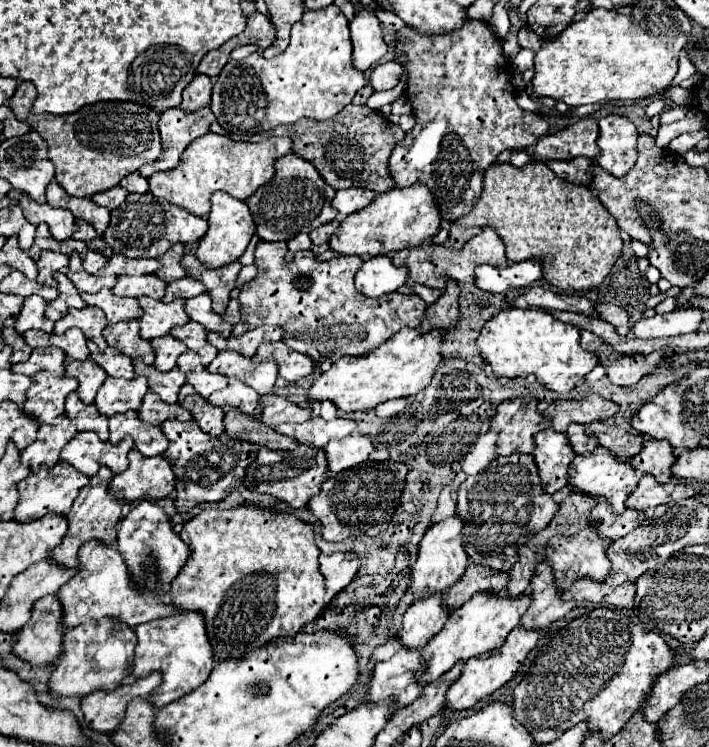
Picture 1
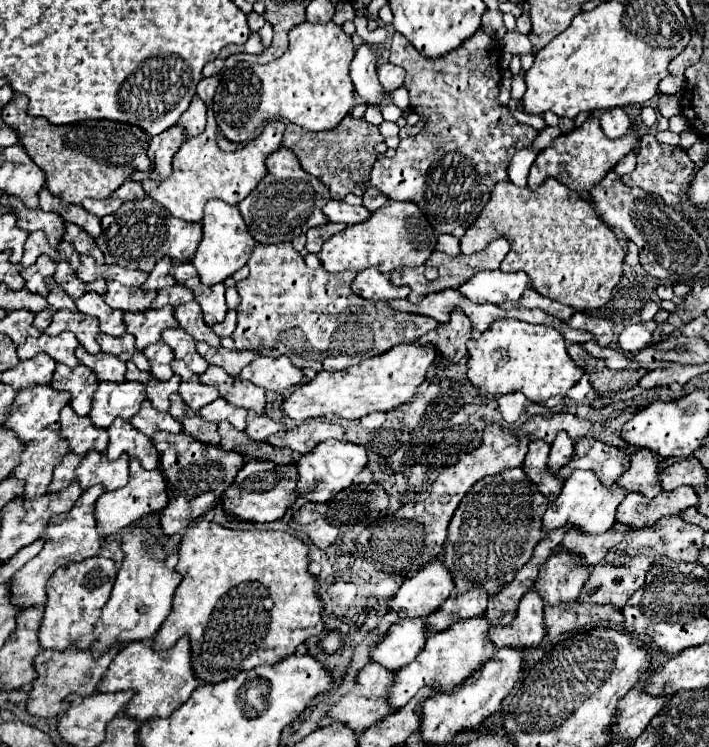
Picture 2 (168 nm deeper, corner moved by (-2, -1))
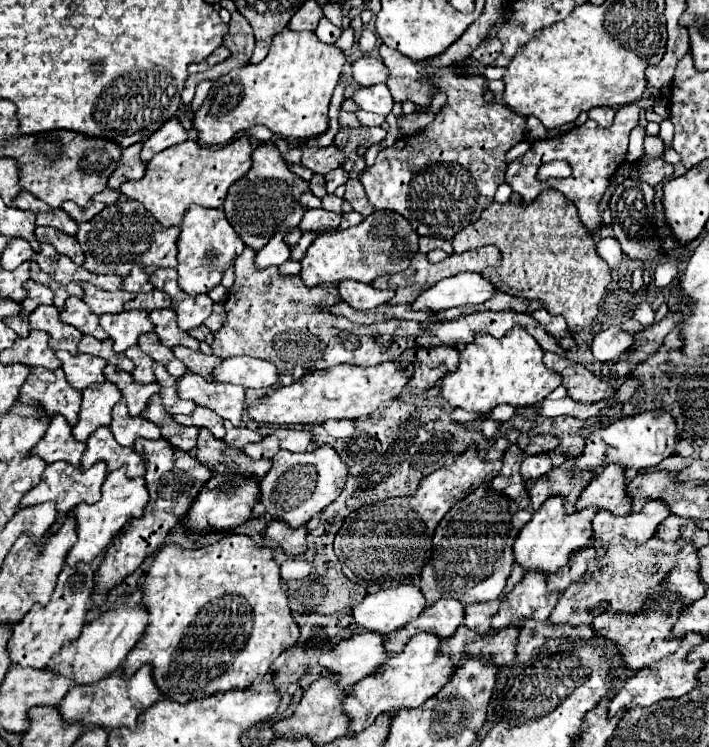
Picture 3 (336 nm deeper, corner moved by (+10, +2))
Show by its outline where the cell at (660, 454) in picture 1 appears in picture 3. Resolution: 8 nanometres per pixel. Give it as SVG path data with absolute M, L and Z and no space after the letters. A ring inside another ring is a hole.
M610 464L604 468L602 474L598 474L580 494L576 502L576 510L584 508L596 508L596 510L608 510L616 516L624 516L630 512L632 498L626 494L624 484L624 470L618 464Z

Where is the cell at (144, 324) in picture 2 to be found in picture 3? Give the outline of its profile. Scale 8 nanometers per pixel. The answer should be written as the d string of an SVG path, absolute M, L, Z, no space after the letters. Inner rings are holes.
M130 310L120 314L104 314L100 316L100 326L108 332L114 342L114 350L120 354L126 348L138 342L138 336L144 332L152 332L154 326L144 310Z

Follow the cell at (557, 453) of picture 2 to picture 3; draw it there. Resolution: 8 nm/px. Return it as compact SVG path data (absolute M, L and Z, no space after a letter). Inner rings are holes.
M546 454L546 456L526 456L520 470L522 470L524 480L534 480L534 478L548 474L548 470L552 470L550 454Z

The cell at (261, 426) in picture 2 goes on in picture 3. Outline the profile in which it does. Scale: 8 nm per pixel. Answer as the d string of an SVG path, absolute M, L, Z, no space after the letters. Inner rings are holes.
M228 420L224 422L224 428L226 428L224 442L226 442L228 446L232 446L232 448L242 448L242 446L248 444L248 442L260 442L260 440L262 440L258 432L250 430L250 428L244 428L244 426L234 428Z

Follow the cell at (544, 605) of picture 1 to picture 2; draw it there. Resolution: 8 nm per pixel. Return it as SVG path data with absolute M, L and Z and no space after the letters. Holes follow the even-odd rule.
M530 589L524 593L516 617L510 625L490 627L488 637L496 647L532 647L538 645L544 637L544 601L540 601L540 593Z

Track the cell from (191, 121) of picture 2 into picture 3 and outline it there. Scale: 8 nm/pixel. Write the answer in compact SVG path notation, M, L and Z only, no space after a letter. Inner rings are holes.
M170 118L160 130L156 130L156 134L152 134L150 138L146 138L142 142L140 158L146 164L154 154L158 154L174 144L180 144L184 140L188 140L188 132L182 128L182 124L176 118Z

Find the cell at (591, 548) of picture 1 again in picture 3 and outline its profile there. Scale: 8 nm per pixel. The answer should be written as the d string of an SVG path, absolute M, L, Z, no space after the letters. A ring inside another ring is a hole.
M528 572L522 582L502 600L504 608L492 618L492 628L502 630L508 626L522 624L524 620L546 620L558 602L558 592L548 594L546 576Z

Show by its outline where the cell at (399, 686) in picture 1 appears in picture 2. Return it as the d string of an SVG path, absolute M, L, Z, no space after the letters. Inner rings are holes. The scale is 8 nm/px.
M370 661L360 673L358 673L358 681L354 685L354 689L344 695L328 713L328 717L332 721L342 721L348 727L356 729L356 731L364 731L370 725L374 725L376 721L382 721L386 715L390 715L394 709L388 705L388 689L392 687L394 681L394 671L386 671L382 665L376 665L374 661Z

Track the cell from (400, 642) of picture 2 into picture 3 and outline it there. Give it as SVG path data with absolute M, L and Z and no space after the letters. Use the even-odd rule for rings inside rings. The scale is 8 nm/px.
M374 632L352 634L340 640L332 650L318 658L318 664L336 676L336 686L342 690L370 676L390 656L384 650L384 638Z

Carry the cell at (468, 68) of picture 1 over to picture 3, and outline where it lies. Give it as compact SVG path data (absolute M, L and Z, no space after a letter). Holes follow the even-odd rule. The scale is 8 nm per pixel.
M386 44L380 46L380 58L390 70L386 84L396 102L410 100L426 106L430 104L434 86L440 86L440 90L448 94L448 102L442 108L442 112L436 114L436 118L422 130L422 134L400 138L390 148L380 150L374 166L360 174L360 182L364 186L368 200L376 210L392 210L402 214L412 224L414 232L420 236L436 236L452 240L456 232L476 222L482 210L486 210L486 206L492 202L498 186L504 182L506 152L524 140L526 120L502 104L486 102L482 96L484 94L482 90L486 88L482 76L456 76L456 68L442 68L430 82L422 82L420 80L422 70L430 64L430 60L412 62L410 58L388 48Z

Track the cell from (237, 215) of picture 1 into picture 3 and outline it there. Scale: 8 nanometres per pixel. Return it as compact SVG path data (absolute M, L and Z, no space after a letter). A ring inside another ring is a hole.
M188 206L184 212L184 220L180 224L178 236L178 286L190 294L208 294L214 286L220 284L224 272L234 266L234 260L242 254L244 242L232 226L228 224L224 210L220 208L202 208L202 206Z

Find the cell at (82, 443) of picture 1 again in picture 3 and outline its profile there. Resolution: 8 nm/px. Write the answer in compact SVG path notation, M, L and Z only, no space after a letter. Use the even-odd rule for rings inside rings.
M54 462L54 464L46 466L40 484L36 488L32 488L28 494L24 494L24 498L20 500L20 508L24 508L24 506L36 506L36 504L52 500L52 502L56 502L58 514L66 514L68 510L72 510L80 502L94 504L94 502L100 500L100 488L102 488L102 482L104 482L106 474L108 472L106 472L106 464L104 462L96 462L96 466L92 466L88 470L72 468L66 462Z

